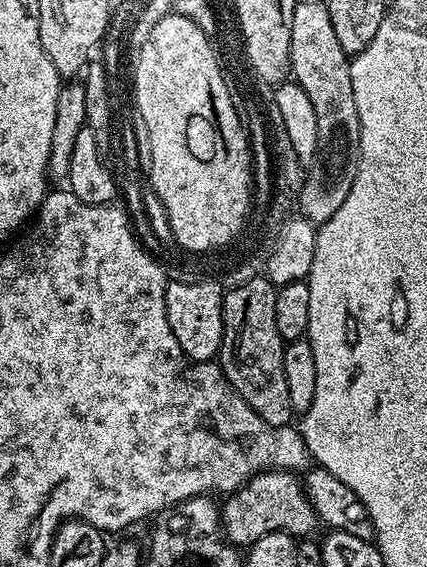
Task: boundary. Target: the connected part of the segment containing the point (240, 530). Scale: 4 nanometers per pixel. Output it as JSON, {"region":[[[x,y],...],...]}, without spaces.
{"region":[[[259,471],[250,480],[243,483],[236,491],[231,491],[225,496],[226,504],[220,507],[222,520],[222,533],[227,543],[231,543],[238,549],[249,548],[251,543],[260,541],[268,533],[283,531],[295,537],[310,537],[313,531],[320,527],[318,514],[312,509],[312,505],[306,496],[303,480],[292,471]]]}

